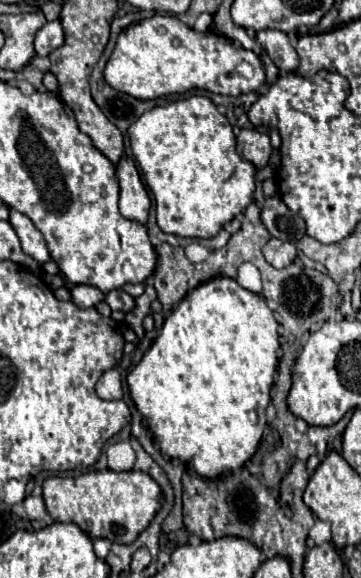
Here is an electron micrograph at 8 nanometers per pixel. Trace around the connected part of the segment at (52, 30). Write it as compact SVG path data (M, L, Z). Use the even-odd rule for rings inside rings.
M60 20L46 22L38 30L36 40L34 40L34 48L36 48L36 54L38 56L48 56L52 50L60 48L62 44L64 44L64 30L62 30Z

